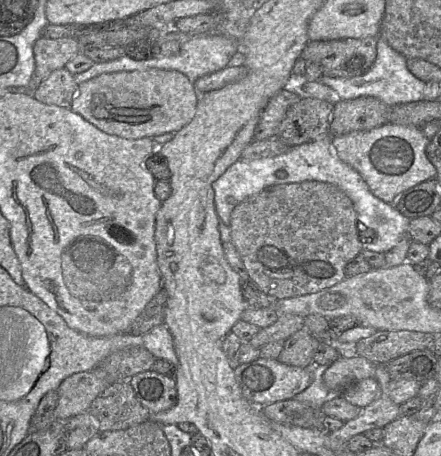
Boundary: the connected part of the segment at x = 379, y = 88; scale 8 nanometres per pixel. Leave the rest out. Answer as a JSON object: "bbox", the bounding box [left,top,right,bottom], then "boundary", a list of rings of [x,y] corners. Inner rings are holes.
{"bbox":[320,37,425,107],"boundary":[[[378,37],[377,57],[372,68],[364,75],[352,78],[335,78],[323,76],[320,82],[337,92],[341,100],[355,99],[358,97],[374,97],[393,107],[415,101],[423,101],[425,84],[416,78],[407,68],[407,58],[391,48],[387,42]]]}

